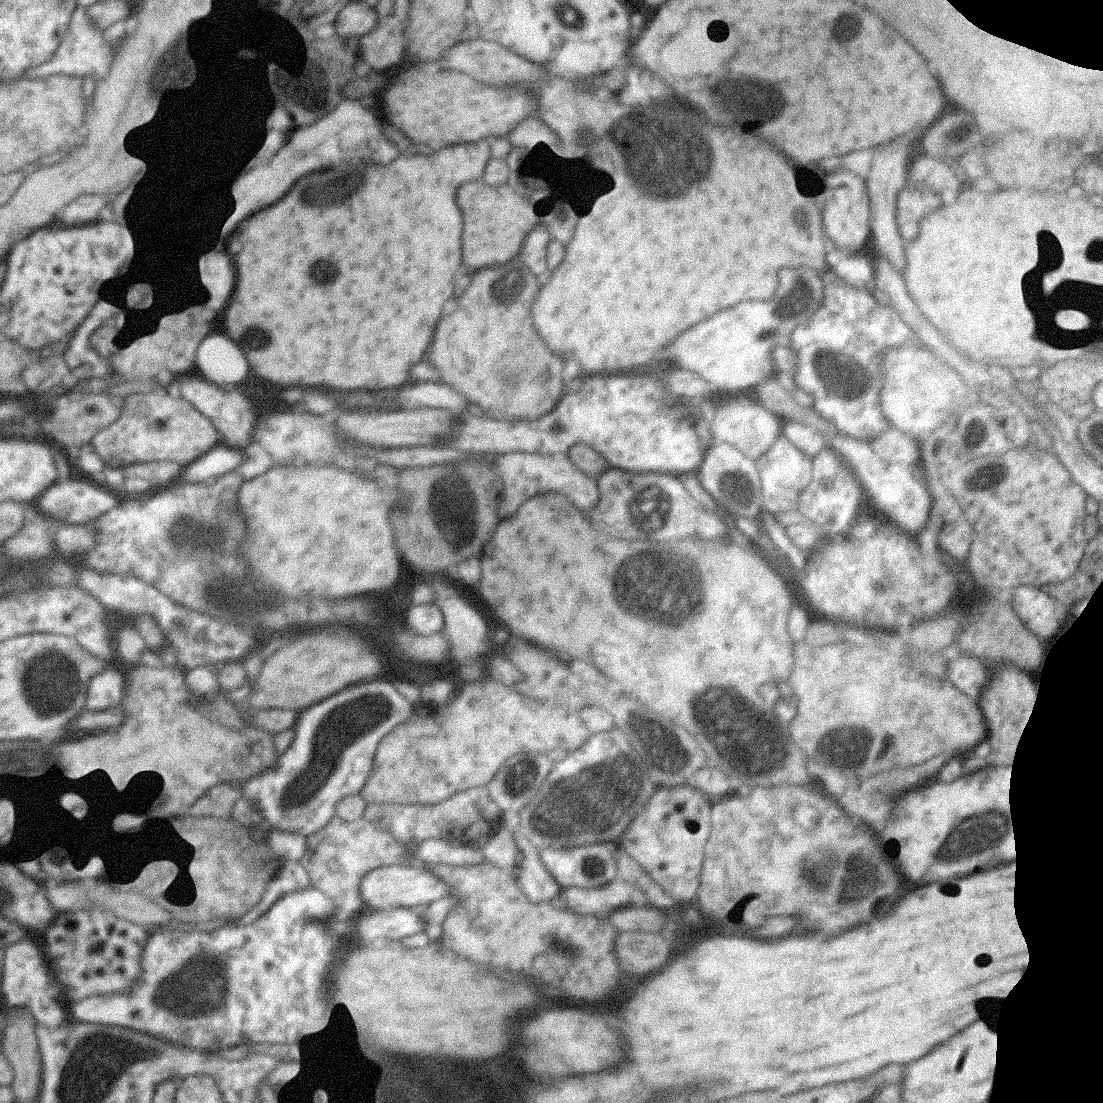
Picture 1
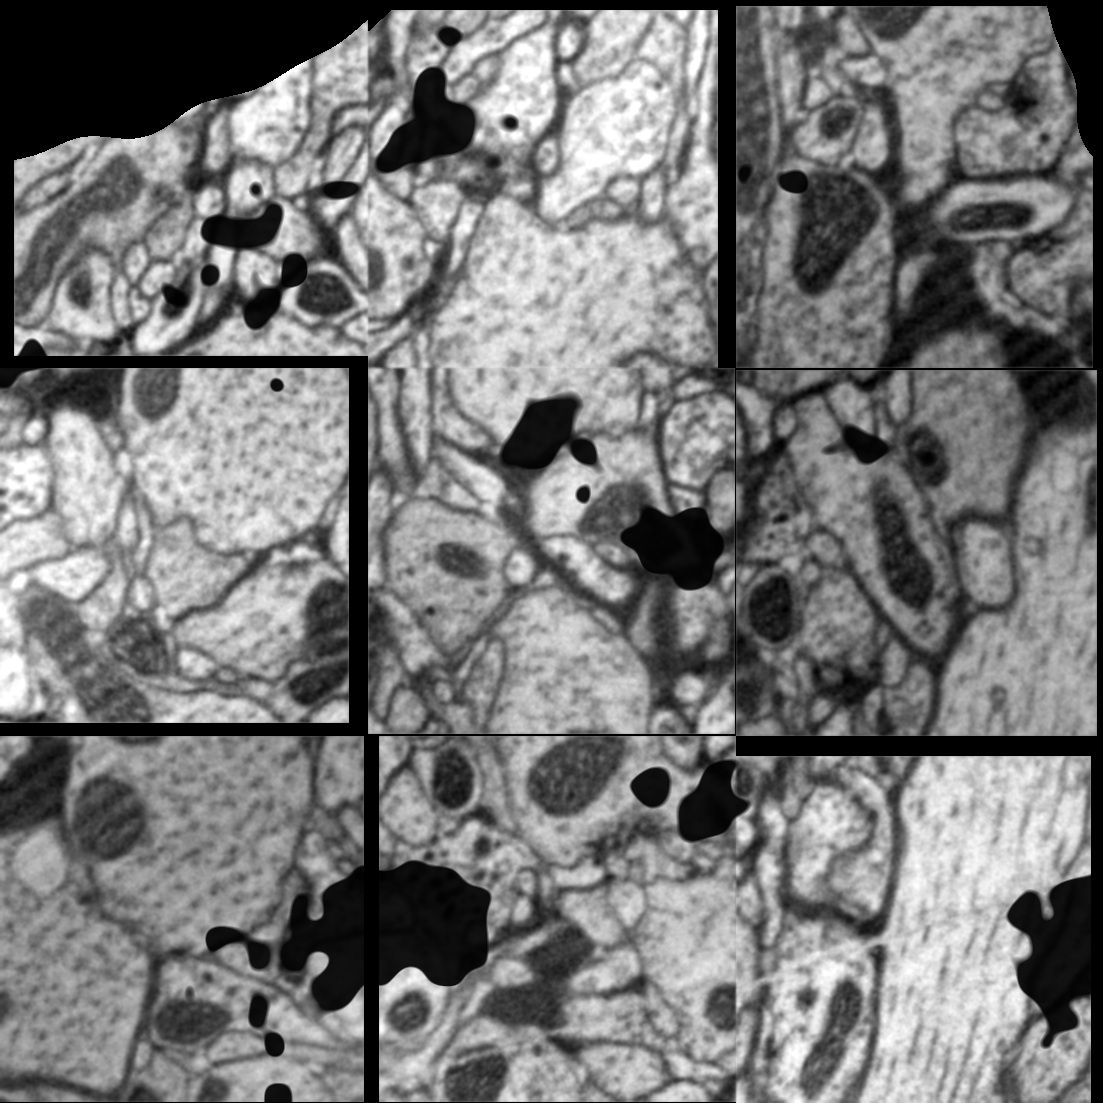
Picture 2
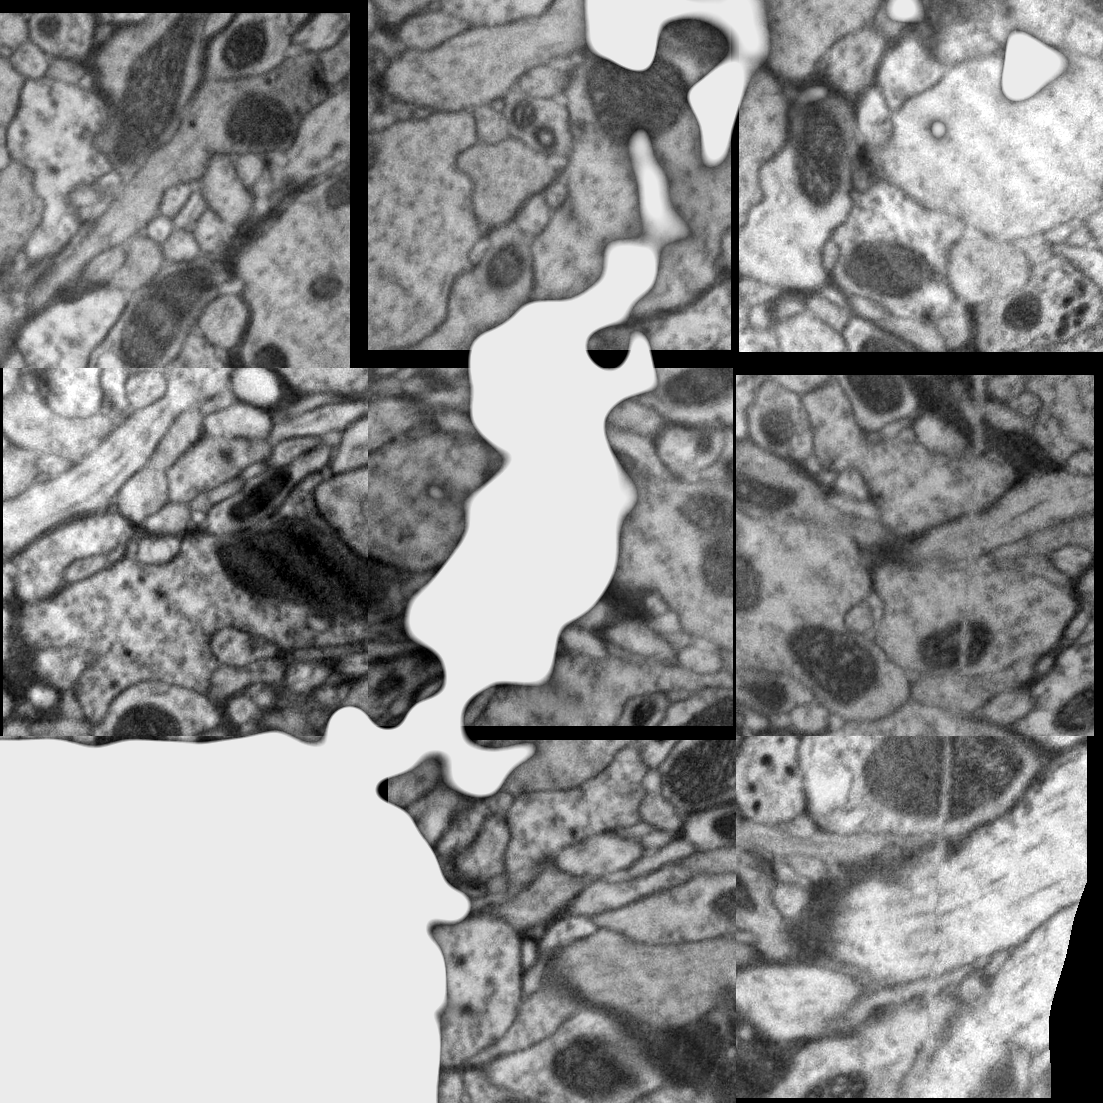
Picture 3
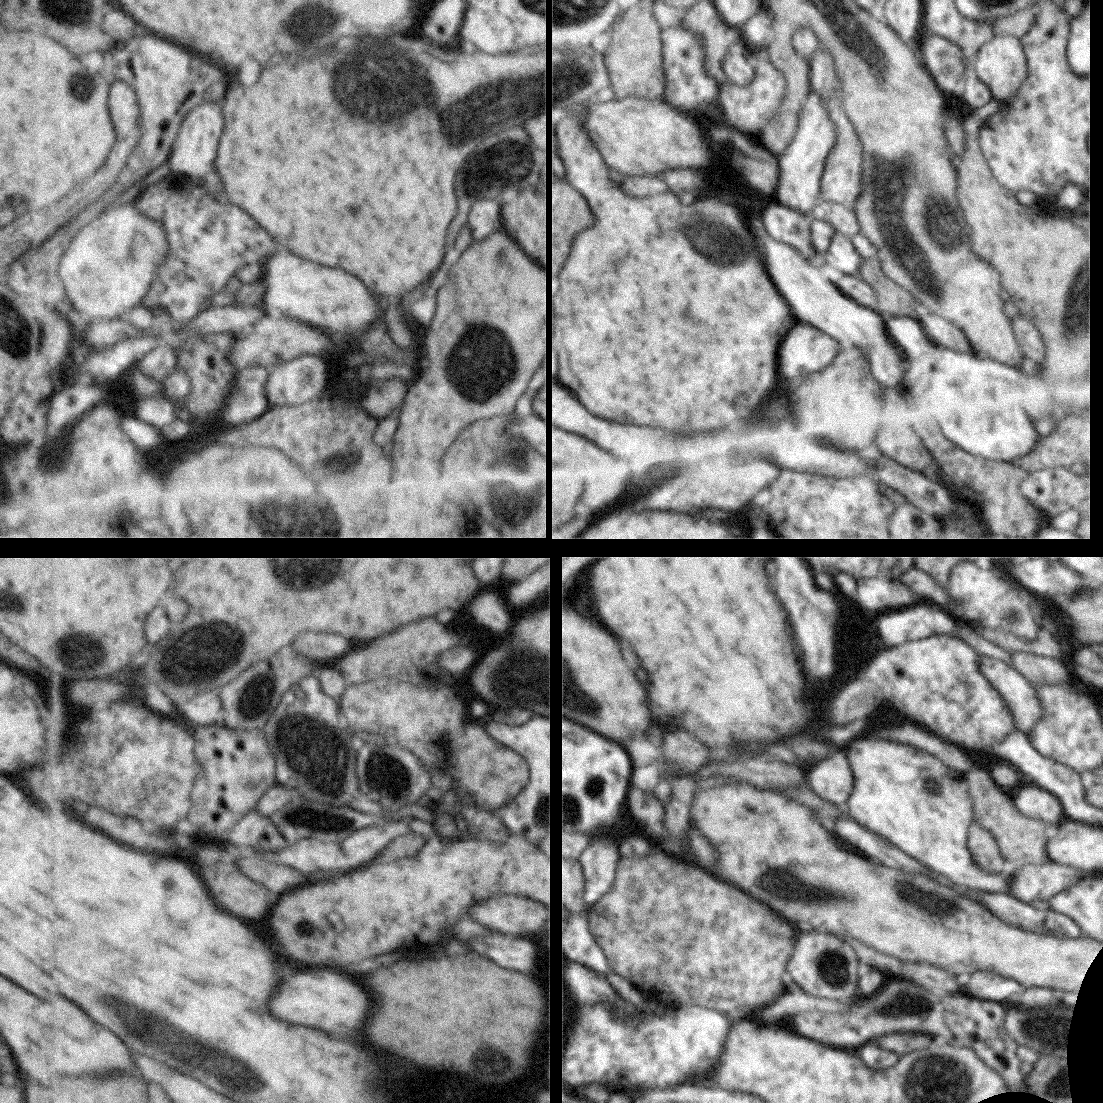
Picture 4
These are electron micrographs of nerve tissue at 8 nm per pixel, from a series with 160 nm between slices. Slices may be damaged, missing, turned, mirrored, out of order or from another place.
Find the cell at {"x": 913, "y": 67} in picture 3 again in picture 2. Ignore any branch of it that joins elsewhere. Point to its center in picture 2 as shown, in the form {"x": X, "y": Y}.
{"x": 228, "y": 1045}

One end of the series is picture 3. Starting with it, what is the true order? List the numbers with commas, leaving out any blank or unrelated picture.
3, 1, 4, 2

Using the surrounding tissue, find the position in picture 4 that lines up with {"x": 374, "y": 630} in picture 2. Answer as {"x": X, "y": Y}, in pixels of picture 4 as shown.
{"x": 466, "y": 371}

